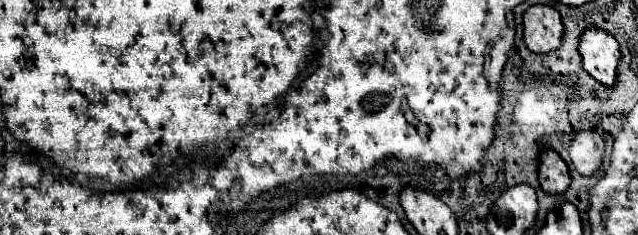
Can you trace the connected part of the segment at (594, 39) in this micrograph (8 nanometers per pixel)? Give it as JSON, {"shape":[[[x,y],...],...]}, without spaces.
{"shape":[[[600,27],[584,29],[578,53],[582,55],[582,67],[586,73],[596,77],[604,85],[612,85],[616,81],[616,65],[620,61],[618,41]]]}

